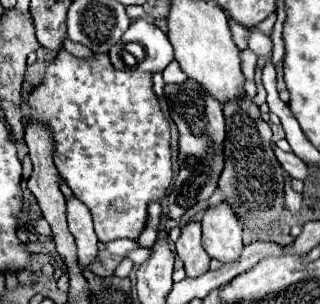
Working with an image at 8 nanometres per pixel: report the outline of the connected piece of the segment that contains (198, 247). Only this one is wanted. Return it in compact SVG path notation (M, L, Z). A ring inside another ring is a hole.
M190 221L182 227L182 235L176 241L176 253L182 259L188 277L204 275L208 271L210 257L204 253L204 247L200 243L200 223Z

